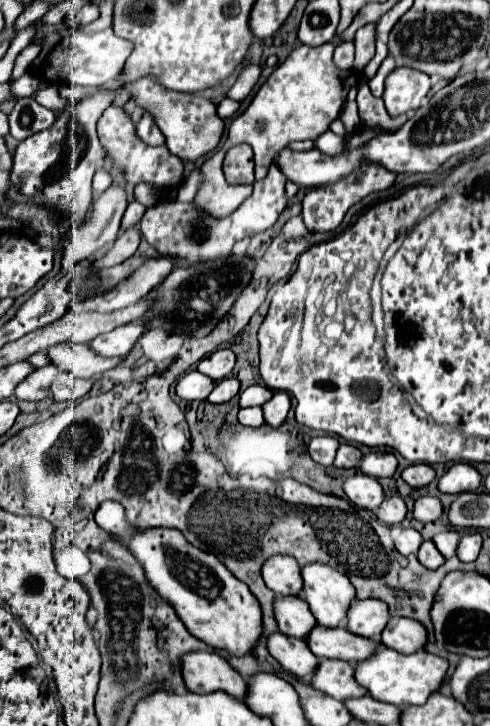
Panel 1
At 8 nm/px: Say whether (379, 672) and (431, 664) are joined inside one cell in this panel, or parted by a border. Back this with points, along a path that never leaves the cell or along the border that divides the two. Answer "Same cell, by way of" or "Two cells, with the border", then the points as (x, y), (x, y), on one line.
Same cell, by way of (421, 669)

